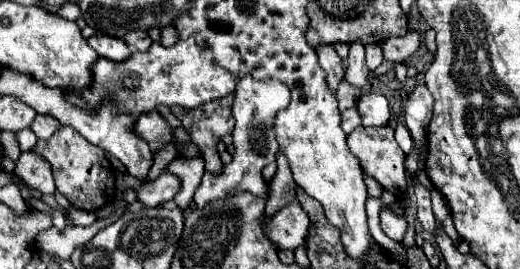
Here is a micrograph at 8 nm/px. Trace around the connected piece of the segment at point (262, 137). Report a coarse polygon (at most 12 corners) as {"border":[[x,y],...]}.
{"border":[[245,76],[233,92],[233,160],[205,172],[189,208],[251,192],[267,198],[263,166],[289,106],[279,80]]}

